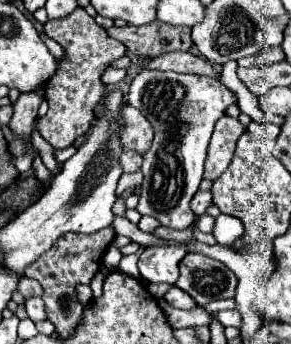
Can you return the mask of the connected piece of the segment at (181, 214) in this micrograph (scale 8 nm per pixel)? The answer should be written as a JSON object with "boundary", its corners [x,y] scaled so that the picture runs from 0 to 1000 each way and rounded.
{"boundary":[[[485,206],[443,259],[443,305],[471,311],[526,363],[533,404],[512,445],[491,456],[491,561],[471,613],[526,625],[560,660],[608,672],[643,666],[670,625],[649,584],[698,520],[698,474],[732,369],[773,317],[808,294],[801,265],[725,224],[629,218],[595,206]]]}

